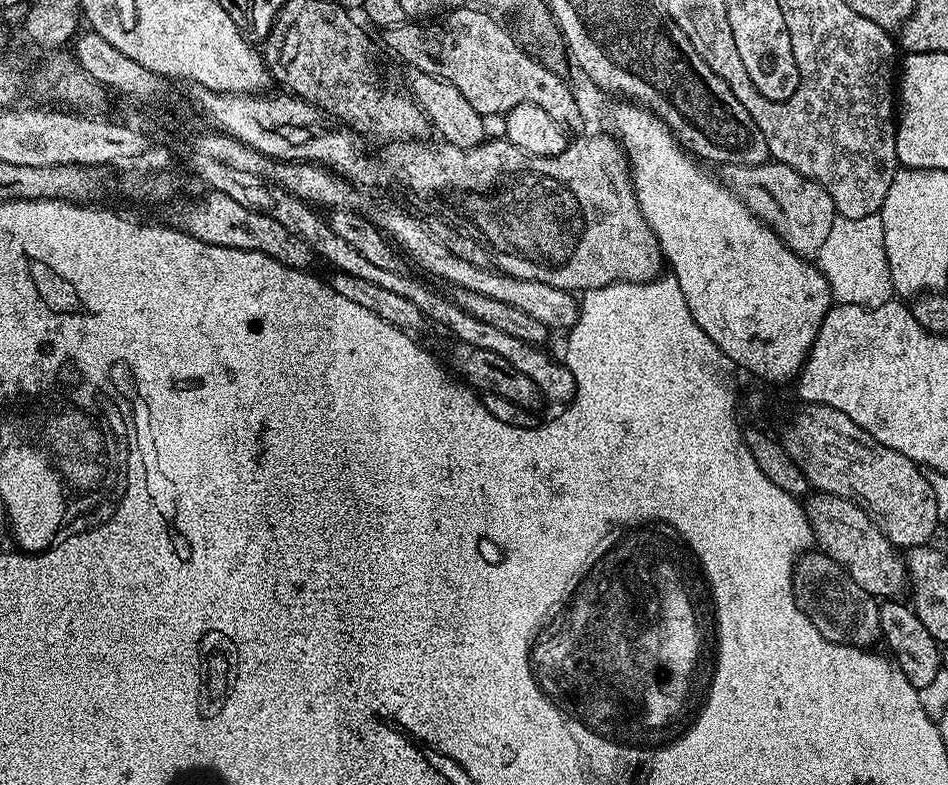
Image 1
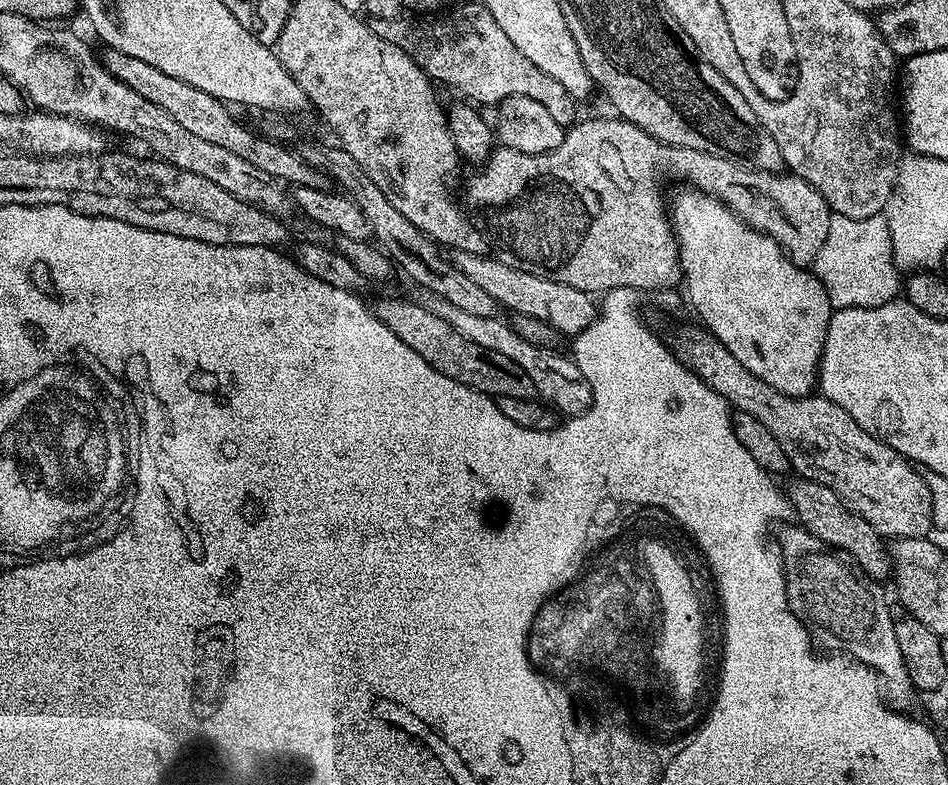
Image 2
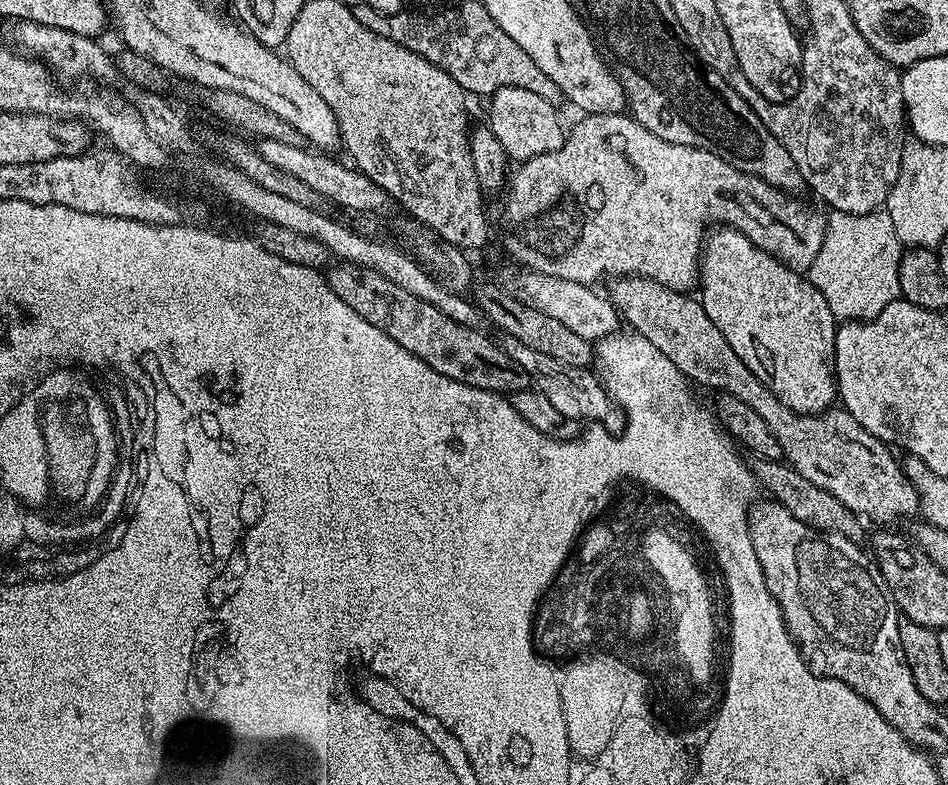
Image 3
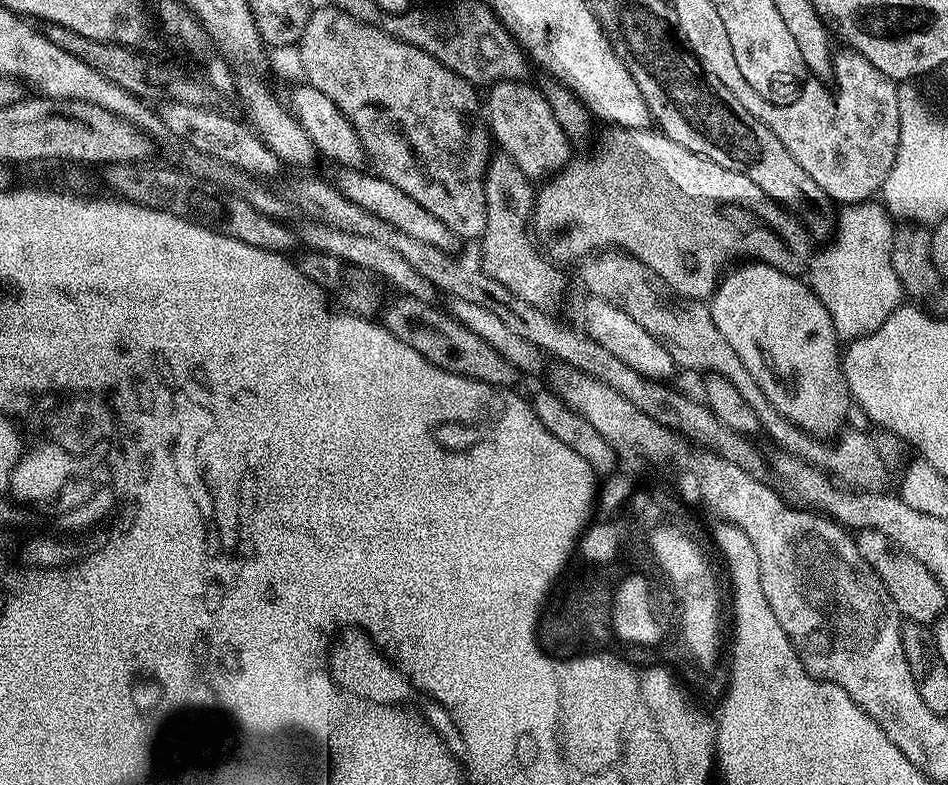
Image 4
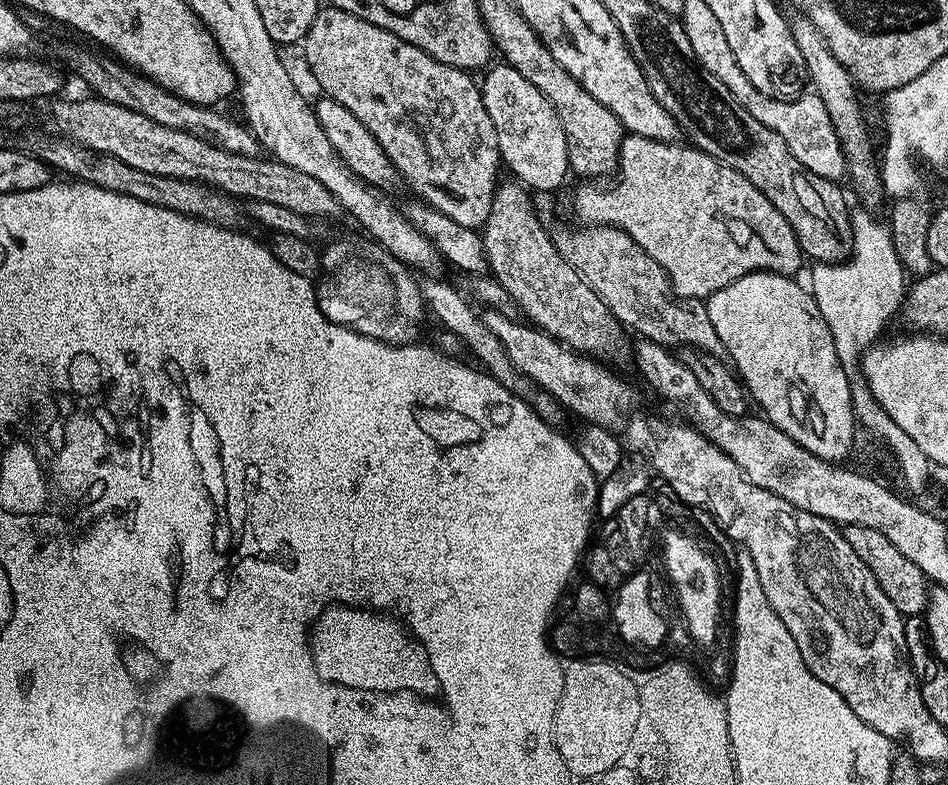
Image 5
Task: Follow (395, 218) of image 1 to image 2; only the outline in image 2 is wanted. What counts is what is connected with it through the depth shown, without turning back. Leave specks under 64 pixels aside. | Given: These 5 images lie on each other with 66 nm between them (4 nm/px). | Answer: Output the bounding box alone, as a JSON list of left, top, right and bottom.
[454,252,598,338]

